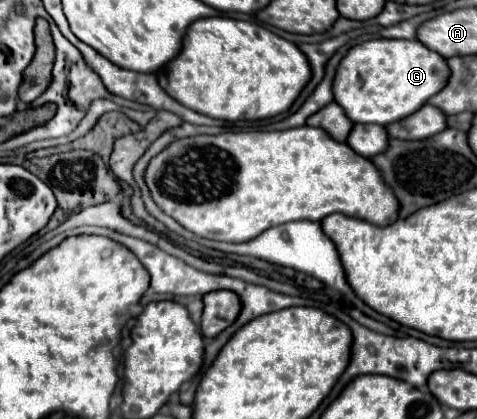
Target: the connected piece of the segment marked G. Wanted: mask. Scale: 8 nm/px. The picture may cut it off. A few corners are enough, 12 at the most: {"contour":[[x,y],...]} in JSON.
{"contour":[[423,42],[349,50],[333,94],[353,122],[387,126],[447,84]]}

